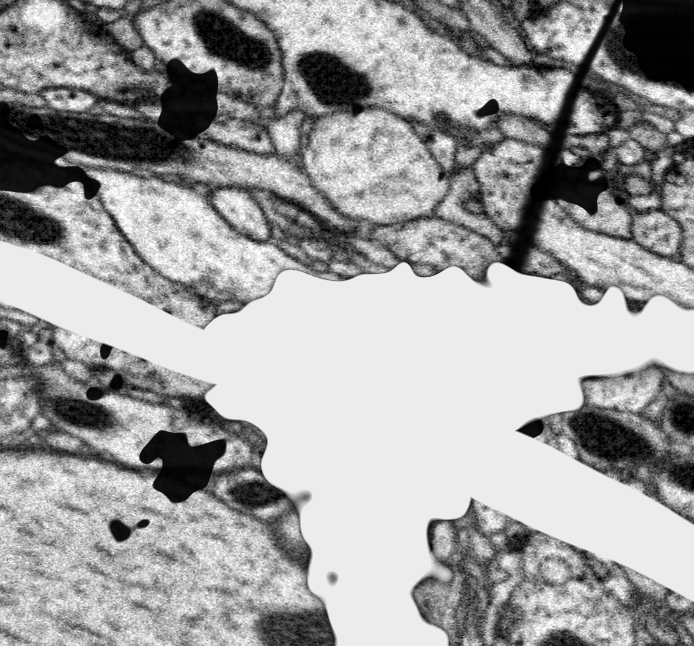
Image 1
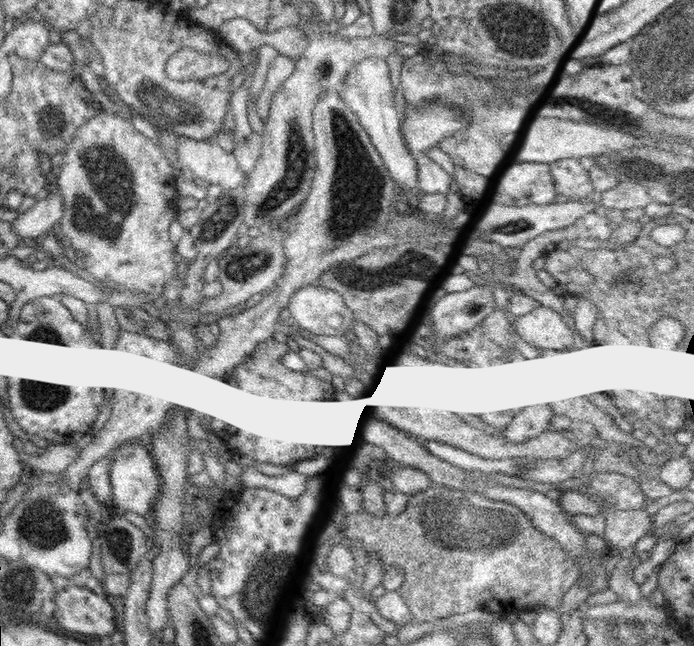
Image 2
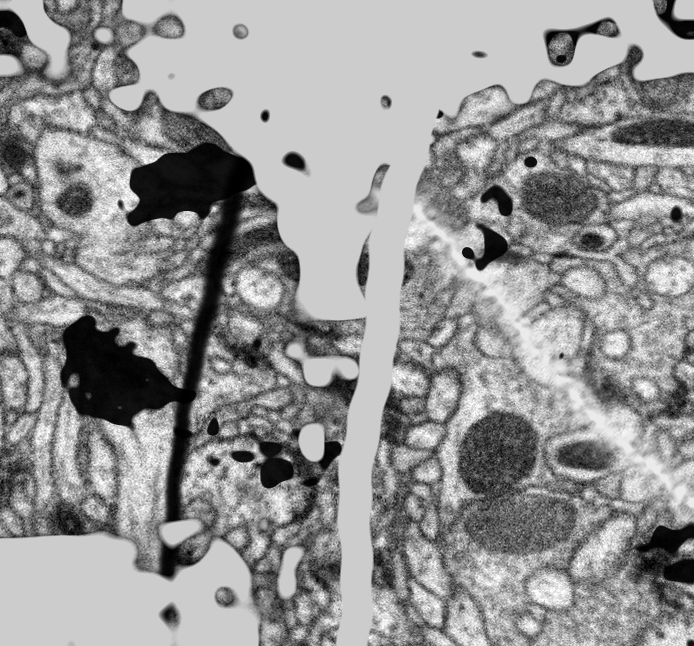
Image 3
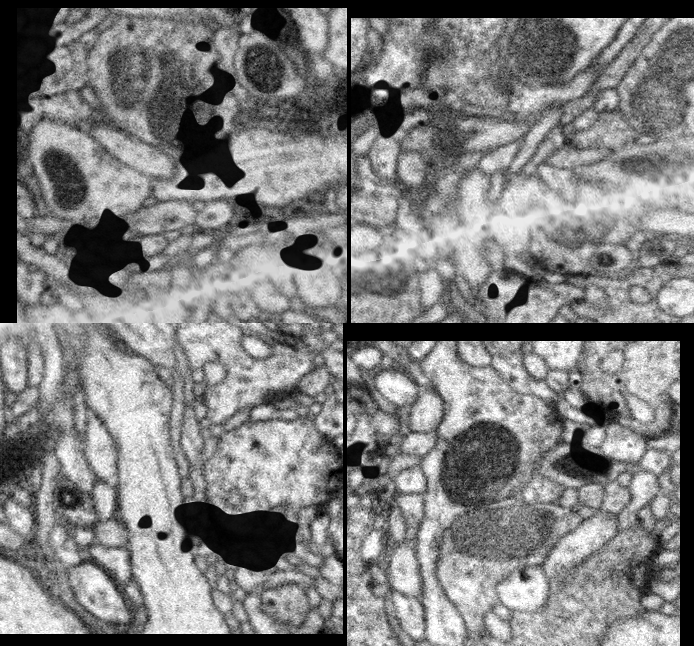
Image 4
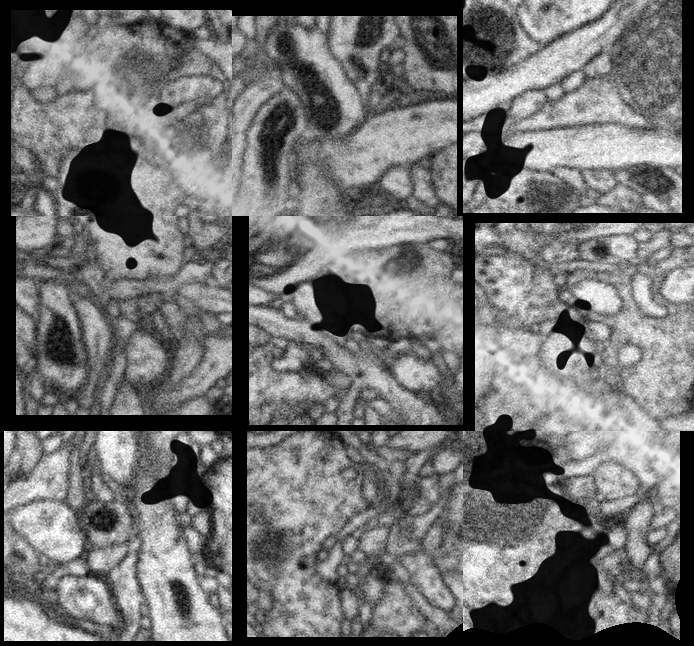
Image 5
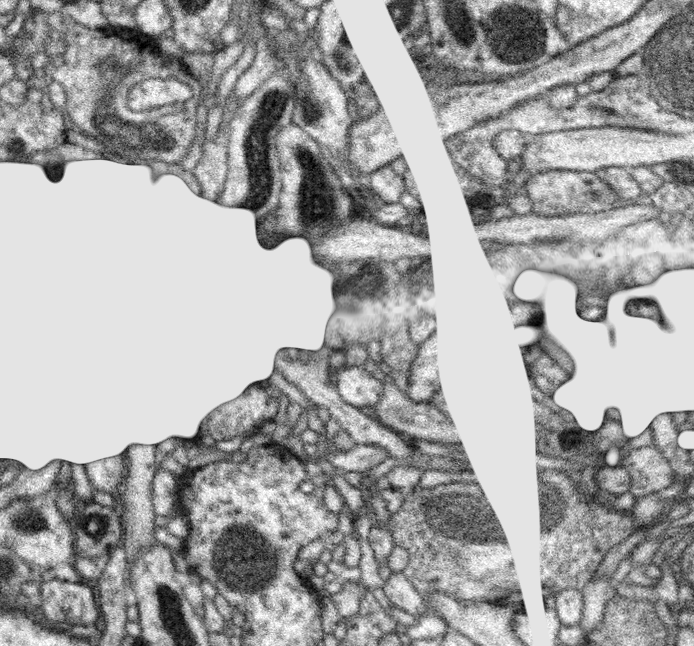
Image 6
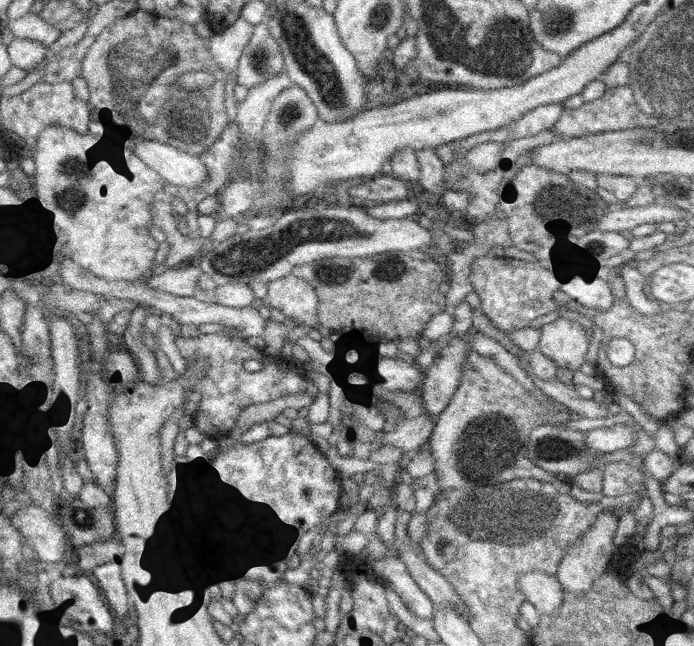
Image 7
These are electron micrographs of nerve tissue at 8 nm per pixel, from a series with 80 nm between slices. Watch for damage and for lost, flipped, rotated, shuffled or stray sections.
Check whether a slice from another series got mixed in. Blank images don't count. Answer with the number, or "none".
1

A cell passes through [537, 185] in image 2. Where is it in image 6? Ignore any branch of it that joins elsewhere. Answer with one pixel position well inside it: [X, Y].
[556, 193]

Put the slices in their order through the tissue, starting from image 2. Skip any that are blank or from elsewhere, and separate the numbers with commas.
2, 6, 5, 7, 3, 4

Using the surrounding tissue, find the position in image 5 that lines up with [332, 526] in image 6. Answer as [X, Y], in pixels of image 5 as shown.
[369, 515]

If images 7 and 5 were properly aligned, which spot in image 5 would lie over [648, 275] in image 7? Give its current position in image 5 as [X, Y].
[653, 277]

